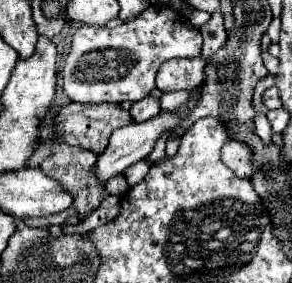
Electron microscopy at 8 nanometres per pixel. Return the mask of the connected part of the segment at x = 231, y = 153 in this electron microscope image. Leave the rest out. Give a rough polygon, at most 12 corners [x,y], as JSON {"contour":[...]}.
{"contour":[[225,142],[221,160],[241,178],[253,174],[251,150]]}

